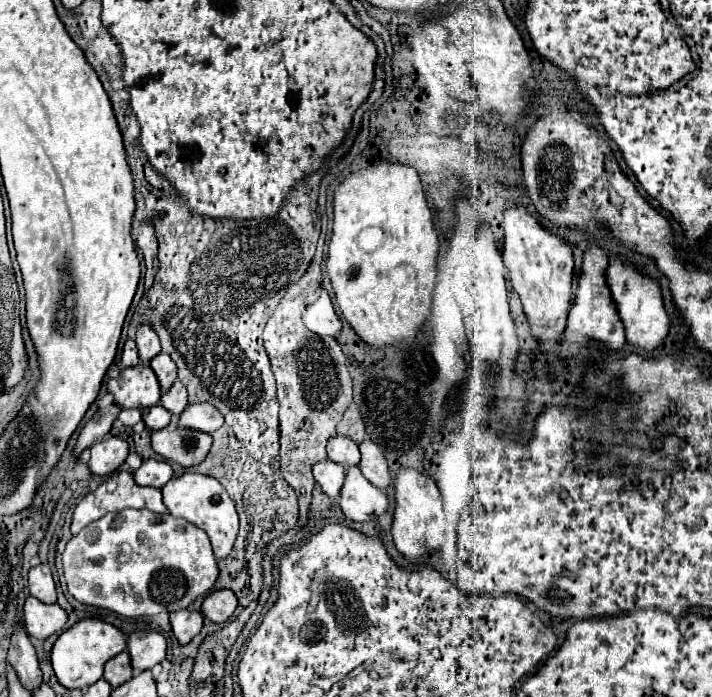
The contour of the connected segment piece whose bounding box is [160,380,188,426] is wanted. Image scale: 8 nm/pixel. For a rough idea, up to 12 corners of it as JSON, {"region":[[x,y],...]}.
{"region":[[180,380],[162,394],[160,404],[172,414],[170,424],[178,418],[188,406],[188,394]]}

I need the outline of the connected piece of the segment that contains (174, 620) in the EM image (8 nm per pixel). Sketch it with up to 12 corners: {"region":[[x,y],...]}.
{"region":[[176,610],[170,624],[176,640],[188,644],[202,630],[202,614]]}

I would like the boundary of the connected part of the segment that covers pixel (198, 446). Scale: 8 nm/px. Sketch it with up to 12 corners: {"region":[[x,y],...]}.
{"region":[[198,430],[152,432],[152,448],[184,468],[198,466],[212,436]]}

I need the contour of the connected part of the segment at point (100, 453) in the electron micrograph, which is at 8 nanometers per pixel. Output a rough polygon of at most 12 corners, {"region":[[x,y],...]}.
{"region":[[110,436],[90,448],[88,468],[110,476],[128,456],[128,442]]}

